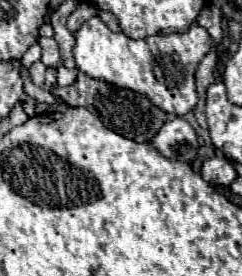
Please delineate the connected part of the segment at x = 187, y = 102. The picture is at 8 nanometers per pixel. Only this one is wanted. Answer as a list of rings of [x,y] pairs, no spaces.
[[[92,16],[78,32],[74,58],[80,72],[104,80],[118,88],[134,90],[148,96],[166,114],[186,114],[194,110],[198,96],[194,84],[194,72],[200,60],[210,52],[212,40],[200,26],[192,26],[186,34],[158,34],[142,40],[132,40],[124,34],[114,34],[106,24]]]

